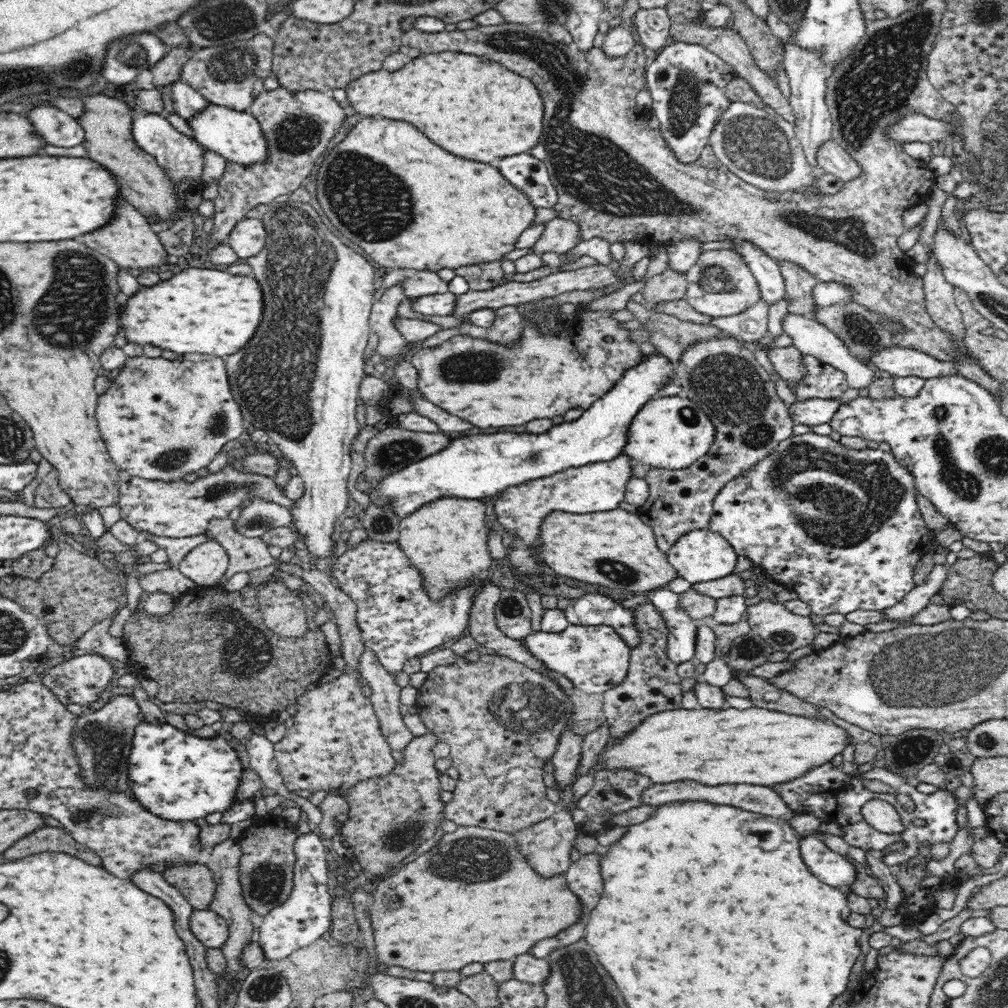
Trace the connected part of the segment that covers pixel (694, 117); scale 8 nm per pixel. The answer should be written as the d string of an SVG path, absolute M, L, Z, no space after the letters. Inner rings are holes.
M678 42L662 48L657 58L646 68L646 89L652 97L651 109L658 119L660 136L673 152L680 164L694 164L700 158L703 148L709 144L709 136L716 117L729 107L724 96L724 87L736 78L734 69L716 54L701 44Z

